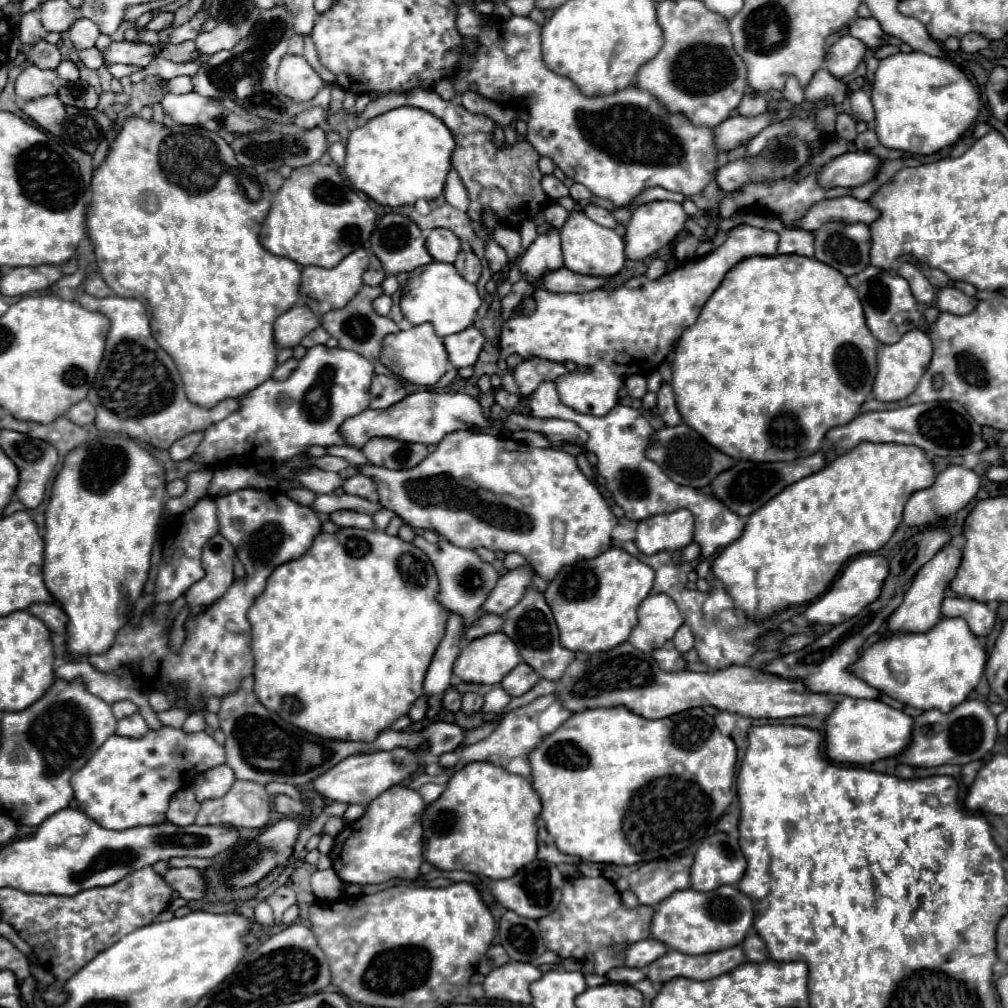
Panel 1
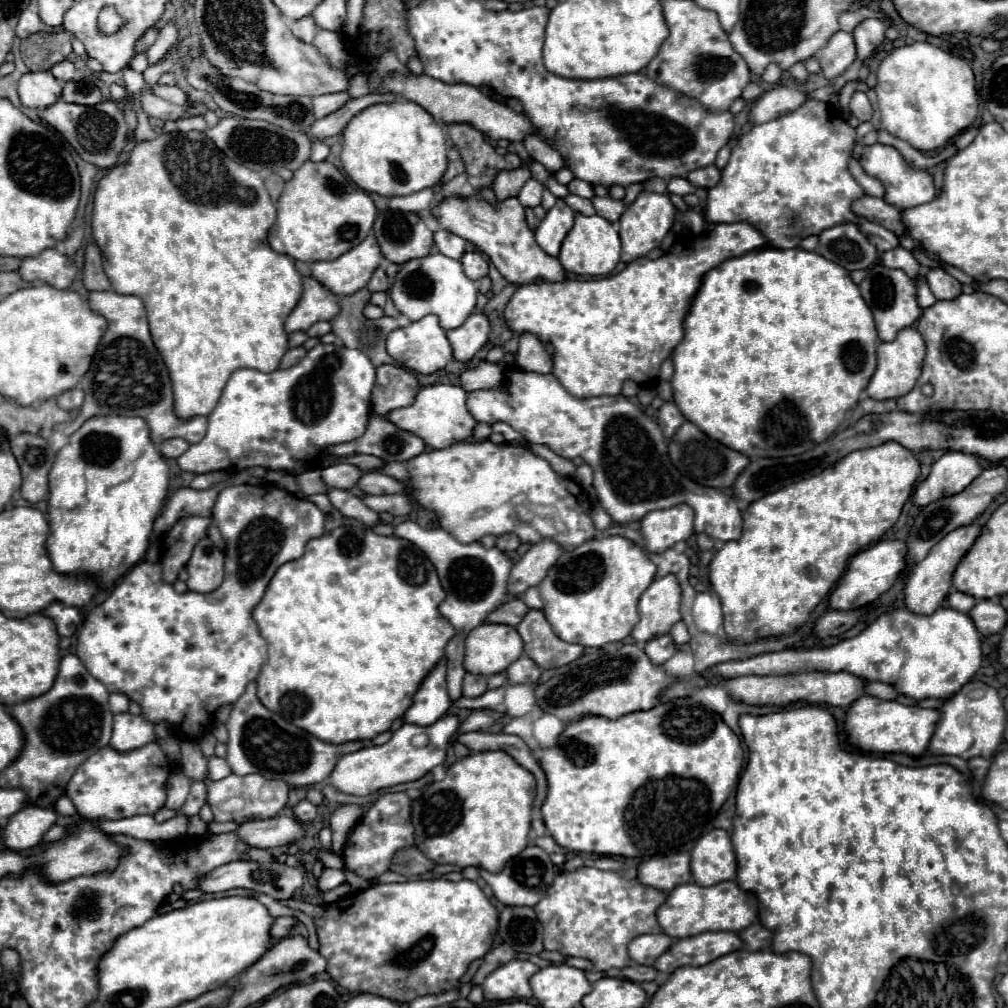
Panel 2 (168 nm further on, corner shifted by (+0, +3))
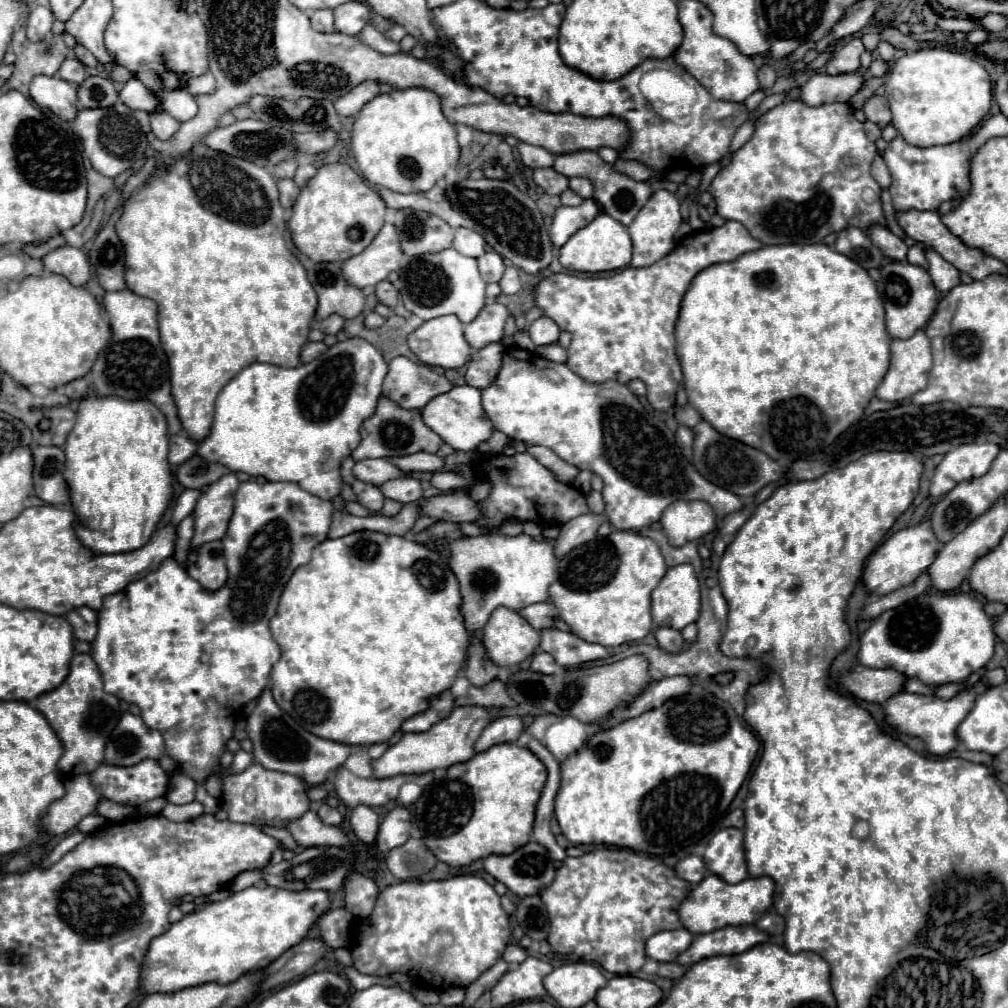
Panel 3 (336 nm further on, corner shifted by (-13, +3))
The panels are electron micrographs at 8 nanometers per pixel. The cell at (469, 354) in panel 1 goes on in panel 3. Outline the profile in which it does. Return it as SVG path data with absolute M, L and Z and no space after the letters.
M490 303L480 309L474 321L466 323L464 337L474 349L482 349L488 343L500 341L504 337L504 323L508 309L502 303Z

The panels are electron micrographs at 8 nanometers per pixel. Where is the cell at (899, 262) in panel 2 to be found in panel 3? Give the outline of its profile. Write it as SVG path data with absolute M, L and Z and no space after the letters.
M870 225L864 233L870 237L870 241L874 241L874 245L878 245L878 249L886 257L890 257L894 261L904 261L906 259L906 251L908 251L906 243L900 237L896 237L888 227Z

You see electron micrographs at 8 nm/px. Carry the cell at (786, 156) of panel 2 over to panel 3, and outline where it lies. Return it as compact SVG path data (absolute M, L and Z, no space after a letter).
M794 99L776 105L758 119L754 135L732 155L730 163L720 169L708 191L712 193L716 211L722 219L742 223L748 233L764 245L820 243L828 233L838 233L846 227L866 229L874 223L886 225L880 203L882 189L870 175L874 157L876 147L866 139L864 127L854 117L848 103L810 107Z

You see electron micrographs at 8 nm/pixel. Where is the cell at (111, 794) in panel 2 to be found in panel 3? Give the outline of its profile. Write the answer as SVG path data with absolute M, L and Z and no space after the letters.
M146 759L132 767L100 765L92 773L92 781L100 789L102 799L138 807L166 793L168 775L158 761Z

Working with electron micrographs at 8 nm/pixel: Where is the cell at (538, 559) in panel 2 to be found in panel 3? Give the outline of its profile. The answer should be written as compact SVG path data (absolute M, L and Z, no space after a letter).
M584 513L580 517L570 519L562 525L562 531L558 539L554 541L554 551L558 557L564 557L570 553L570 549L576 549L578 545L584 545L586 541L592 541L596 537L598 527L606 521L604 513Z

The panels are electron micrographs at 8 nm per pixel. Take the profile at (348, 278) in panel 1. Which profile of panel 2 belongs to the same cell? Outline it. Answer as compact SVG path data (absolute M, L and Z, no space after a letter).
M367 237L349 253L337 257L335 261L317 261L311 271L321 285L325 285L333 295L353 295L367 285L373 271L381 265L383 255L375 237Z

